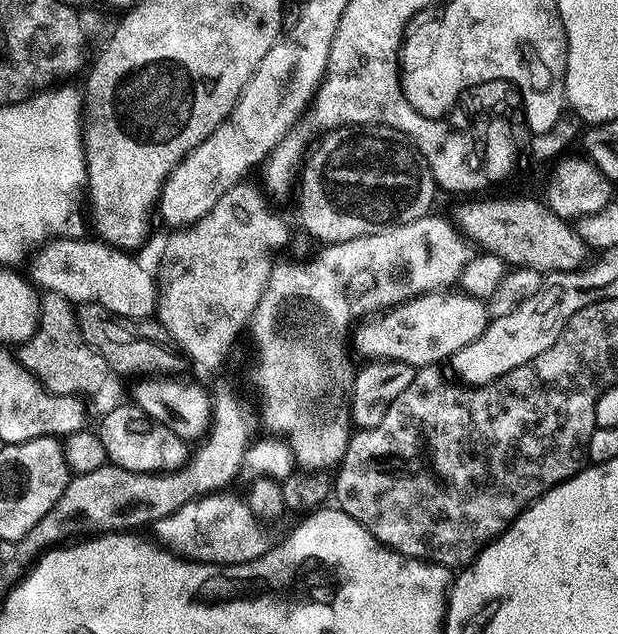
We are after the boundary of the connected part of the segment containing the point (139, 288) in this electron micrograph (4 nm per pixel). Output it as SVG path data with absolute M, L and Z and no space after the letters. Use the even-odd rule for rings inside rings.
M79 238L52 243L39 254L41 256L35 264L33 280L40 289L59 292L76 306L100 304L117 318L123 319L124 316L127 320L143 320L146 316L156 315L161 288L157 280L155 284L145 265L138 264L130 251L114 247L102 239L75 239Z

